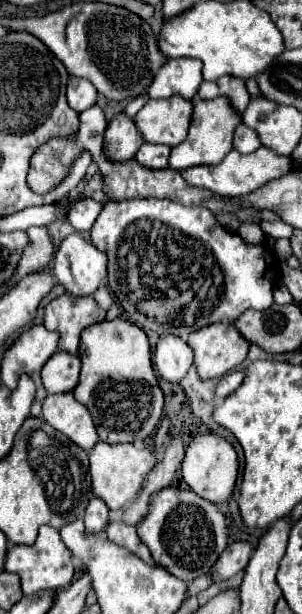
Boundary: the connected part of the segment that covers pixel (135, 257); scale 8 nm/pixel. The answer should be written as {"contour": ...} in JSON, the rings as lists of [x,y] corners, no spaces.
{"contour":[[[126,199],[126,201],[120,201],[120,203],[112,203],[110,201],[110,203],[104,205],[102,213],[98,215],[90,235],[92,235],[94,247],[98,247],[100,251],[102,251],[102,245],[106,245],[104,249],[106,249],[106,255],[108,255],[108,285],[110,285],[112,293],[116,295],[118,303],[122,305],[122,309],[126,311],[128,319],[132,323],[136,323],[138,327],[142,327],[142,329],[156,331],[158,335],[174,333],[174,335],[178,335],[180,339],[186,341],[192,331],[198,331],[202,327],[218,323],[218,321],[234,321],[240,313],[244,313],[250,307],[258,309],[258,311],[264,311],[264,309],[274,305],[274,295],[272,293],[274,293],[276,279],[266,279],[266,273],[274,273],[276,271],[274,257],[270,253],[264,255],[264,245],[250,245],[238,233],[230,233],[230,231],[222,229],[220,225],[216,225],[214,215],[208,209],[184,207],[180,203],[172,203],[170,199]]]}

